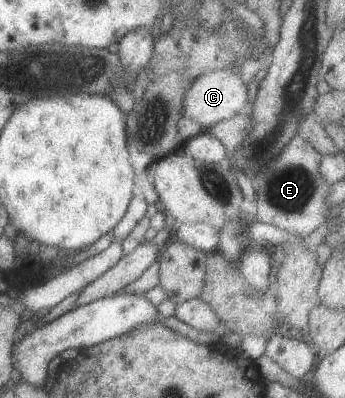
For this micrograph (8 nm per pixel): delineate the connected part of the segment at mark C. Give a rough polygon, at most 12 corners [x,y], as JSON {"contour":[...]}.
{"contour":[[225,69],[185,91],[180,114],[209,130],[246,110],[249,83]]}

